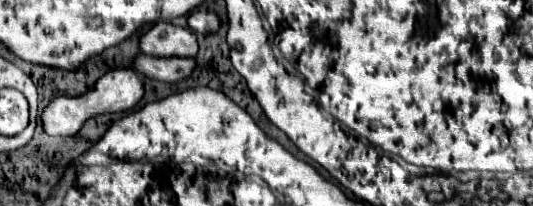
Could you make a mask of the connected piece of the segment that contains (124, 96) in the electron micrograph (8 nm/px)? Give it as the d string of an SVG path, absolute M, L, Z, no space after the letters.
M114 69L104 73L92 89L88 89L86 93L78 95L78 97L56 97L52 99L52 103L48 103L42 111L42 127L50 137L72 137L76 135L82 125L96 117L96 115L104 115L104 113L122 113L122 111L130 111L144 95L144 87L142 87L142 79L138 73L134 73L132 69Z

